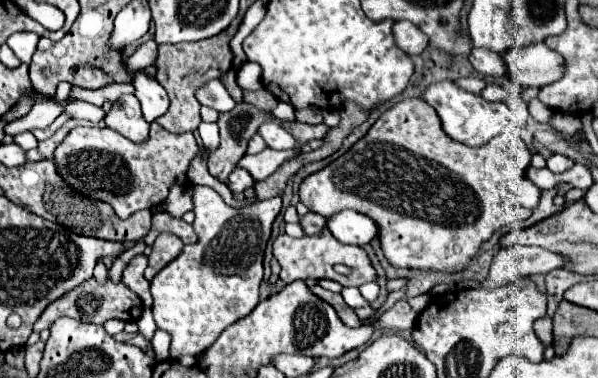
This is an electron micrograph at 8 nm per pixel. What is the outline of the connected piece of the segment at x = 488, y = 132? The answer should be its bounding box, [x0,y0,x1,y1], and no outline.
[423,82,509,148]

